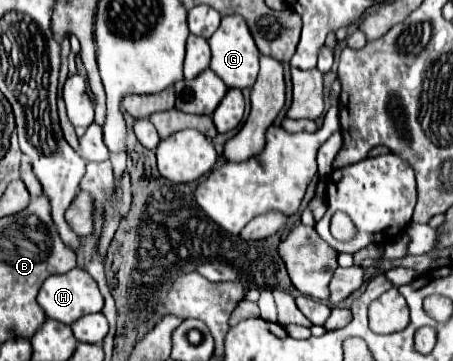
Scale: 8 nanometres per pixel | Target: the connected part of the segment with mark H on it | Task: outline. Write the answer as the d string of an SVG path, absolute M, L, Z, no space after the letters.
M81 268L49 276L39 290L37 302L49 318L63 324L73 324L81 316L101 312L103 308L97 282Z

